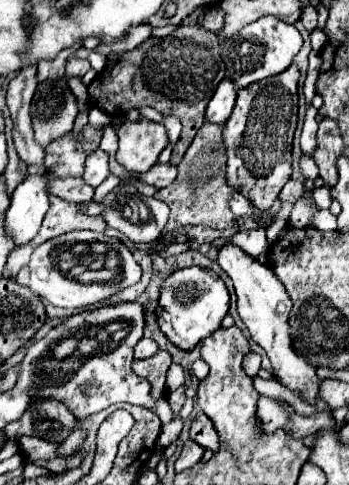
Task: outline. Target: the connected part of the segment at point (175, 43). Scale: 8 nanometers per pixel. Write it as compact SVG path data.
M184 25L184 27L178 27L168 37L162 37L162 39L150 37L132 51L110 53L106 69L98 73L98 77L88 85L88 95L94 107L106 111L112 117L124 117L130 109L140 109L144 105L154 107L164 115L176 115L182 121L180 139L192 139L204 123L206 105L214 95L218 83L224 79L224 73L226 73L226 67L222 65L218 37L212 31L204 29L202 25Z

